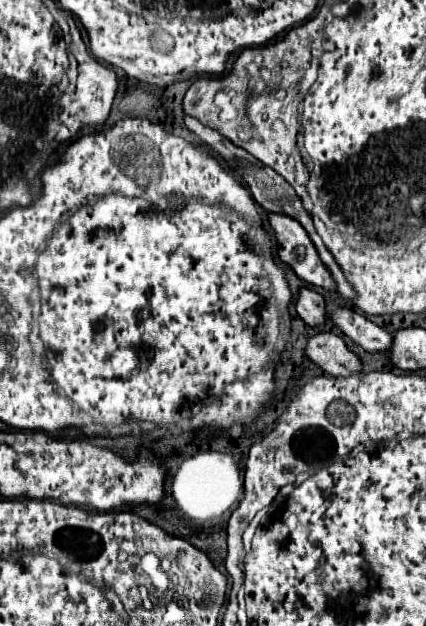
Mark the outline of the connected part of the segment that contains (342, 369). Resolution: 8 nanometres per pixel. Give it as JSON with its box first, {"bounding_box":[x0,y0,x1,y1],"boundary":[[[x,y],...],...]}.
{"bounding_box":[306,332,360,376],"boundary":[[[318,332],[306,344],[306,356],[332,376],[350,376],[360,372],[360,360],[352,354],[344,340],[334,332]]]}

